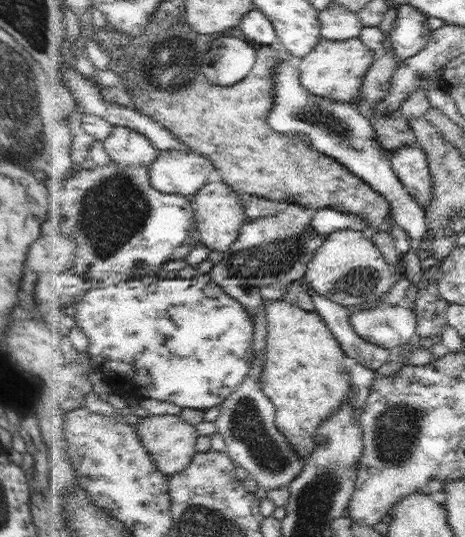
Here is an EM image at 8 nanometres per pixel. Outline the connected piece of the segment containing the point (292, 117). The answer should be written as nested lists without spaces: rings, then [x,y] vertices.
[[[294,56],[282,59],[276,65],[276,90],[274,111],[270,113],[268,122],[274,130],[280,132],[306,134],[312,138],[316,148],[324,154],[344,163],[352,172],[360,175],[376,190],[380,191],[392,204],[393,214],[397,223],[411,237],[414,249],[422,249],[428,236],[427,209],[416,199],[402,179],[392,162],[392,151],[388,150],[378,137],[378,129],[370,117],[367,117],[358,106],[358,102],[340,103],[332,98],[314,95],[304,85],[299,60]]]

